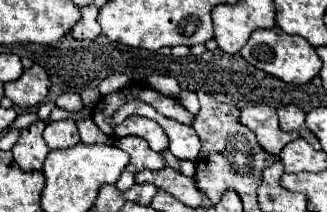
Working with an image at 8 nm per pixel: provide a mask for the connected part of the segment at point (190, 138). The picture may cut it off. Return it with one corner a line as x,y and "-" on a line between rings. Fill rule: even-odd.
157,114
155,120
165,130
165,134
169,136
169,150
175,158
197,160
199,150
201,150
201,142
197,140
197,134
193,132
191,126
185,126
177,120
169,120
161,114

